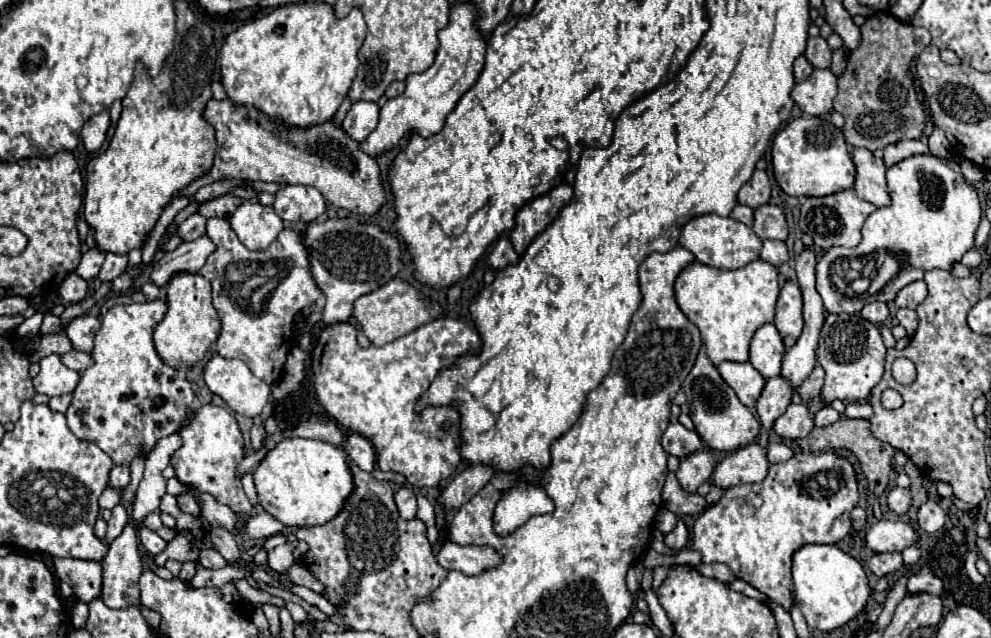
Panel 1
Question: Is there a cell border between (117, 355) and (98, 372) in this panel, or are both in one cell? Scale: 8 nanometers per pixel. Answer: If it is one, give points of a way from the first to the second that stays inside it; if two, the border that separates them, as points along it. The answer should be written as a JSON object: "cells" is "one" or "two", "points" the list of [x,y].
{"cells":"one","points":[[111,365]]}

